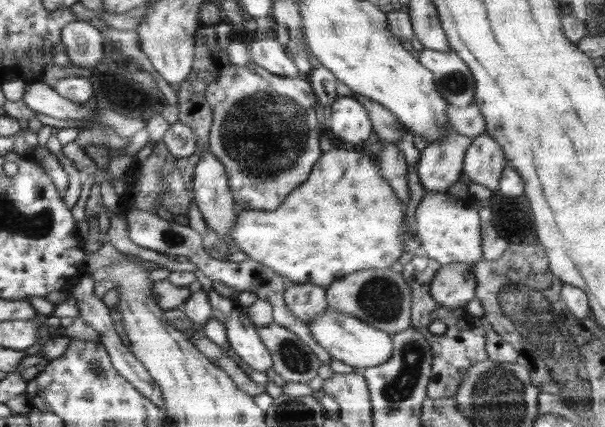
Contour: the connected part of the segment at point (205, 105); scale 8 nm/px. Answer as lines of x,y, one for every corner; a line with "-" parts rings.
207,26
202,27
202,29
198,29
198,33
196,33
196,39
194,38
194,43
195,42
196,58
194,59
190,74
186,77
186,79
184,79
184,81
175,86
178,97
177,106
179,109
177,121
192,128
192,131
196,137
202,137
204,135
208,135
210,127
212,127
212,107
210,107
210,104
206,101
206,87
211,85
213,82
216,82
222,67
226,67
226,65
231,64
231,62
229,61
228,55
226,55
226,51
218,47
218,42
222,41
216,41
216,31
214,31
214,27

